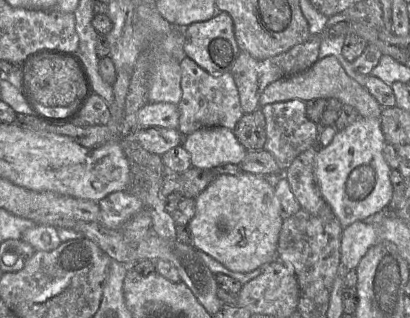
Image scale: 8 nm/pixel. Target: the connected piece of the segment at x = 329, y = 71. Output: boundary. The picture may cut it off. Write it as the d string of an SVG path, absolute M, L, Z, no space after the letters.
M327 56L319 59L308 70L277 80L269 84L259 99L260 107L277 102L286 102L290 100L301 100L307 102L314 99L331 99L339 100L343 105L349 105L355 108L362 118L380 119L382 107L377 100L358 82L350 78L337 58Z

